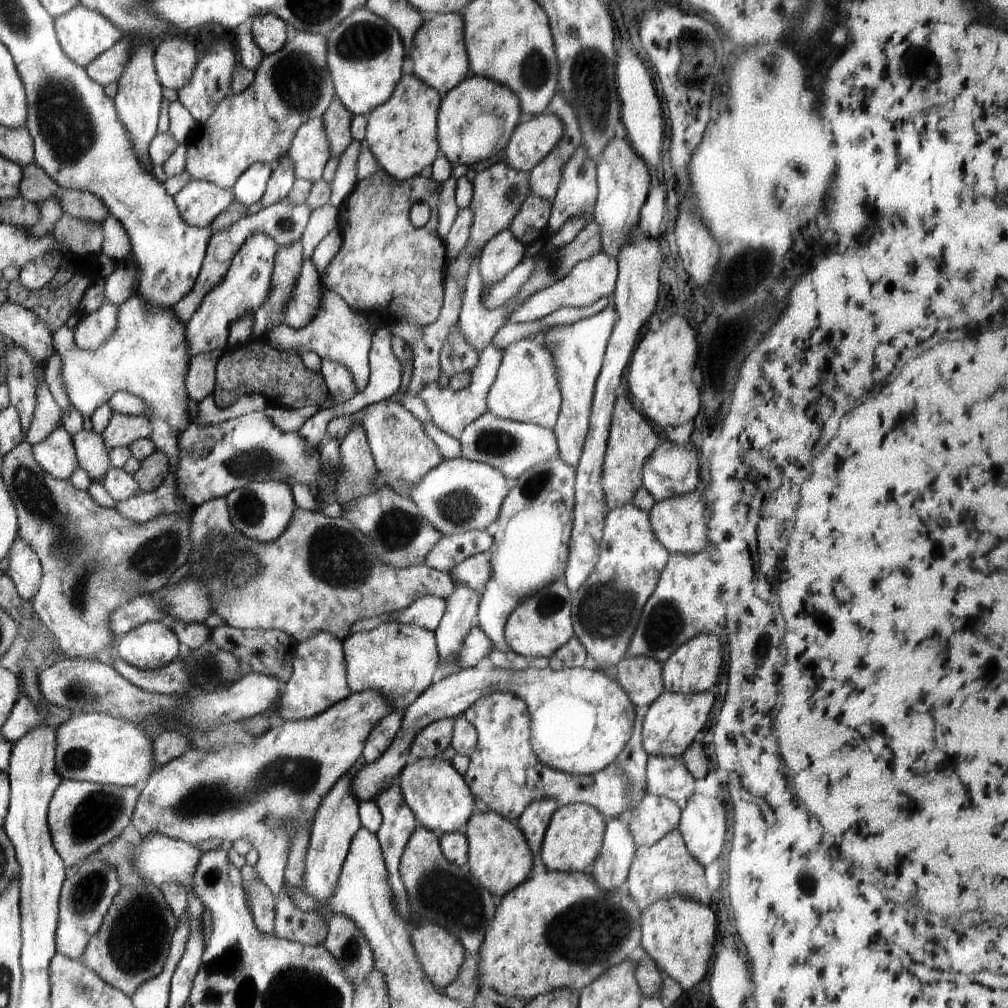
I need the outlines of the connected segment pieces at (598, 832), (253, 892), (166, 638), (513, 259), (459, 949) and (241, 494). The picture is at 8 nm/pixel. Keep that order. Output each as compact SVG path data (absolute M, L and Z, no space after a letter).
M584 803L558 807L548 823L540 850L540 858L547 870L567 873L584 872L599 855L606 821L601 812Z
M245 864L240 869L256 928L262 934L274 933L275 896L260 878L255 867Z
M150 622L123 635L115 654L140 670L158 670L179 658L179 640L167 622Z
M509 228L498 232L488 240L480 253L480 281L483 292L490 284L500 282L516 264L525 258L526 246L523 245Z
M434 922L410 929L410 938L422 970L438 990L444 990L456 980L462 962L464 946L446 928Z
M280 480L252 481L232 490L225 498L232 526L250 540L258 540L262 544L274 542L288 528L292 514L298 508L293 497L293 489Z

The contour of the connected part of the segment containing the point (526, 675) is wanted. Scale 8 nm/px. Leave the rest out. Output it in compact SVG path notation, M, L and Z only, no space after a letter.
M588 664L568 670L502 670L502 668L463 668L438 683L432 683L404 710L402 728L390 748L372 764L364 766L352 778L352 790L360 802L388 788L390 782L411 761L411 744L414 736L431 722L455 718L468 710L478 698L492 694L512 694L522 699L530 713L530 744L532 752L543 765L569 775L597 774L611 765L624 750L632 736L635 706L626 691L607 671L596 670Z

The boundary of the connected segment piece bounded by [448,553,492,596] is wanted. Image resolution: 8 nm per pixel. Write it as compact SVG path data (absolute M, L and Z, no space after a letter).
M480 553L462 560L448 572L448 576L452 578L454 584L466 584L475 590L478 596L482 596L492 574L491 570L488 553Z

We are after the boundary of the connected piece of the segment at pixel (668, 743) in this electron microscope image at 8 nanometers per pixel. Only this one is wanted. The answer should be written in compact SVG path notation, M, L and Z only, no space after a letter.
M664 691L650 704L642 726L643 747L648 755L681 757L683 752L698 738L714 706L713 693L682 694Z

